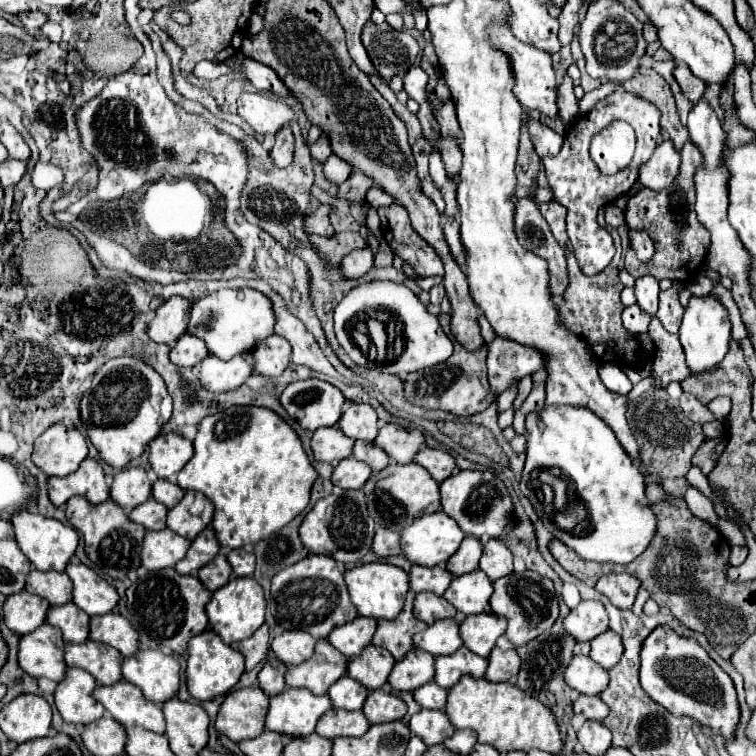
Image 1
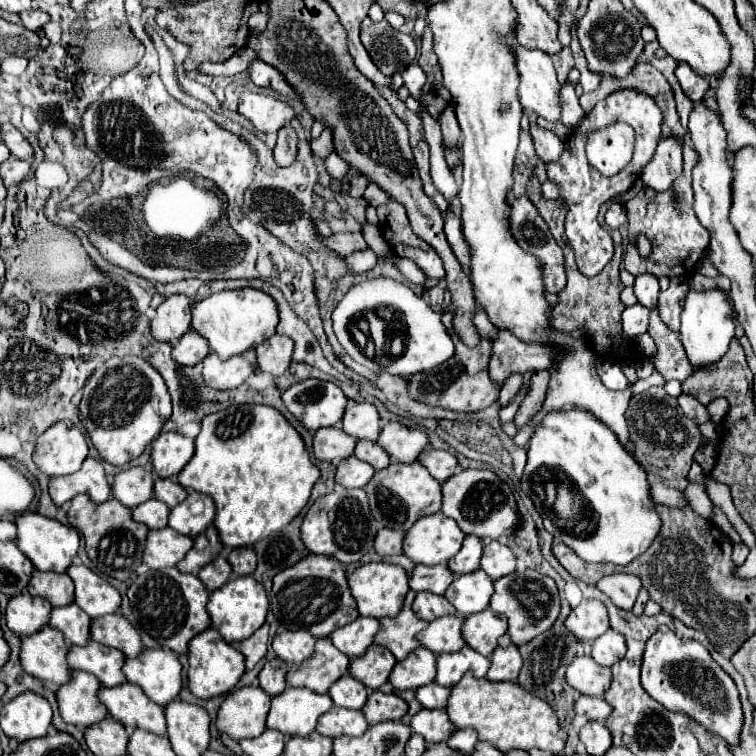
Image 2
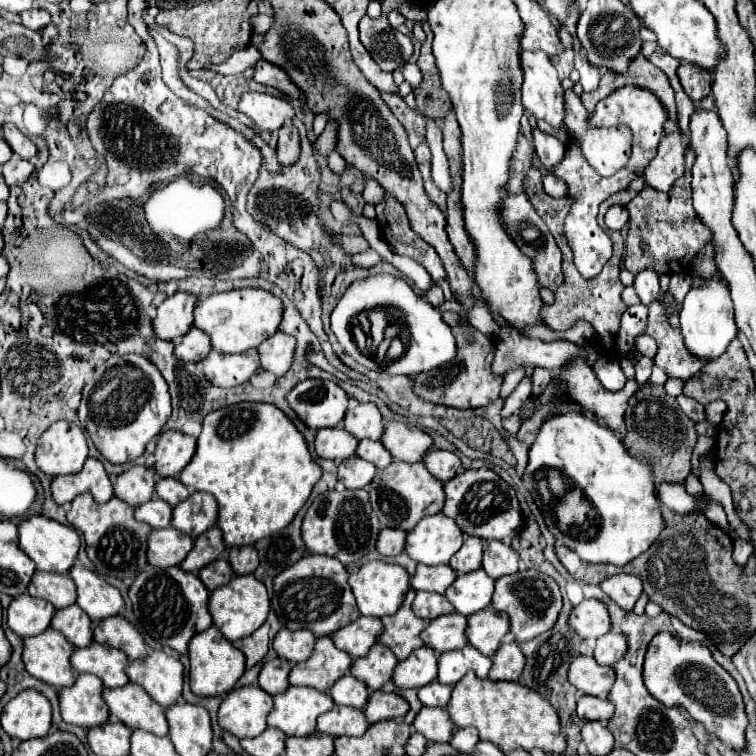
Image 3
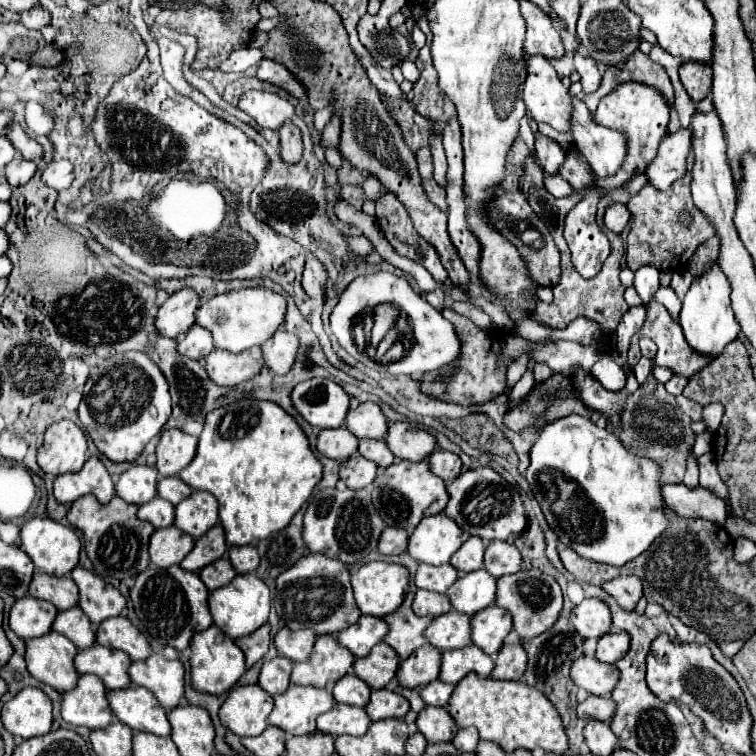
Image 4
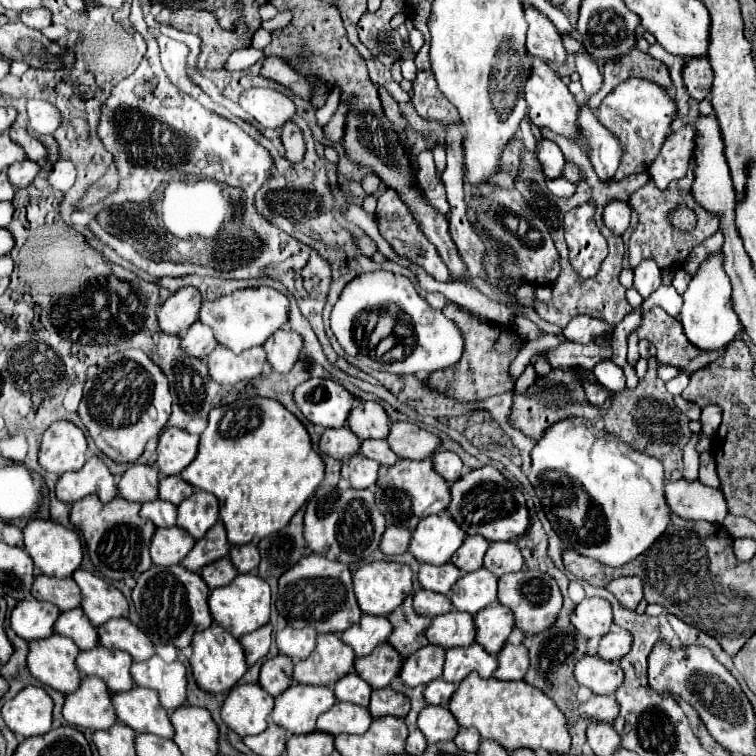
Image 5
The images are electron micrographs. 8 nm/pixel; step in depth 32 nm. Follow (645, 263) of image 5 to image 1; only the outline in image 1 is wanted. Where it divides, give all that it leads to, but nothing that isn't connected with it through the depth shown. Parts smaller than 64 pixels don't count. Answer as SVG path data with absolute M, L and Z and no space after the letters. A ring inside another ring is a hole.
M642 276L634 284L634 292L636 292L636 298L638 298L638 306L644 312L648 312L650 316L656 314L656 310L658 310L658 294L660 294L658 280L652 278L652 276Z

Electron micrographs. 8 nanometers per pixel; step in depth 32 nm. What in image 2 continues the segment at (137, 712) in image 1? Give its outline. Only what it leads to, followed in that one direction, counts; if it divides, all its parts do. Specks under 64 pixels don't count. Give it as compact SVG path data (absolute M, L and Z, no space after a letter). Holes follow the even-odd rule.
M124 682L116 688L100 688L98 696L106 704L110 716L114 716L128 730L142 728L158 736L166 734L164 708L148 700L140 686Z

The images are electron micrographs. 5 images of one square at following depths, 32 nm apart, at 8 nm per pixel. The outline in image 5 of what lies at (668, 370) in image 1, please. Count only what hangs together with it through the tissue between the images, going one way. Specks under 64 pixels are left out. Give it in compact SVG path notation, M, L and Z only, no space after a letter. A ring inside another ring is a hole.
M652 308L650 312L646 312L646 314L642 316L642 324L640 324L640 328L636 328L636 330L629 335L627 360L632 366L634 366L640 358L638 348L640 339L652 340L652 344L654 344L656 350L658 350L656 358L658 358L660 364L680 366L680 368L684 368L688 374L692 374L694 370L704 368L706 364L710 364L710 362L714 362L714 360L718 360L718 358L726 352L726 346L720 348L718 352L716 352L716 350L708 350L708 352L706 352L706 350L700 350L700 348L692 346L692 342L686 340L682 326L680 326L672 316L668 316L662 308Z

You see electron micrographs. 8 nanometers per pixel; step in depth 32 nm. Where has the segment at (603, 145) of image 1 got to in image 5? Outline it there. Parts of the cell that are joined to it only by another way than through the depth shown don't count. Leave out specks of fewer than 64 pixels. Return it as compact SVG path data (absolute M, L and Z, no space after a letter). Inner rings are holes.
M580 104L580 122L584 124L584 136L592 148L590 162L600 180L610 180L620 164L620 142L596 120L594 112Z

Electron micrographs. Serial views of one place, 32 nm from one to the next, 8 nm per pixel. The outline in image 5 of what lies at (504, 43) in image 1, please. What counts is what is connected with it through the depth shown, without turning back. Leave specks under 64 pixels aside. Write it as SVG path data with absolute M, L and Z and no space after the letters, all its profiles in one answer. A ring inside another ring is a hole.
M532 58L532 76L526 82L524 98L528 102L528 118L532 120L534 126L550 128L554 134L564 136L564 138L568 138L574 144L580 144L580 140L582 140L582 130L580 130L580 124L578 124L580 106L578 106L576 98L570 94L568 86L548 66L548 62Z

